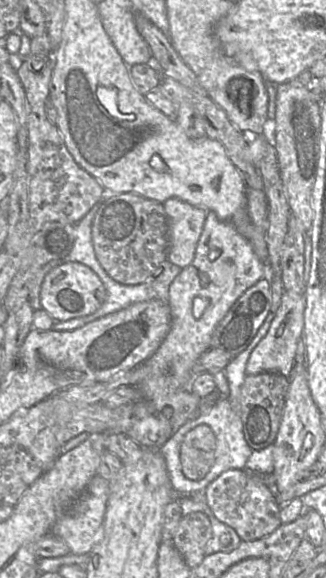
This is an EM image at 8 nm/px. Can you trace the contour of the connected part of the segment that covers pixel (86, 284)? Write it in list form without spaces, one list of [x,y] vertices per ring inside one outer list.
[[[66,262],[53,268],[44,278],[40,291],[42,309],[55,321],[84,317],[98,310],[106,299],[105,287],[98,275],[88,266]]]

